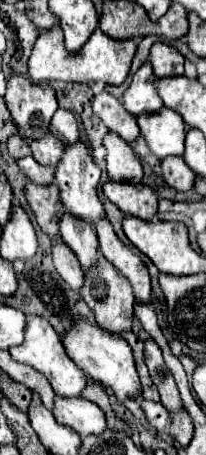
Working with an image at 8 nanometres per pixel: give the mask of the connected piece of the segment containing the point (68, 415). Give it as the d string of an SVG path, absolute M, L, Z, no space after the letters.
M57 397L53 415L57 423L71 427L81 437L101 435L107 429L105 413L95 403L81 397Z

